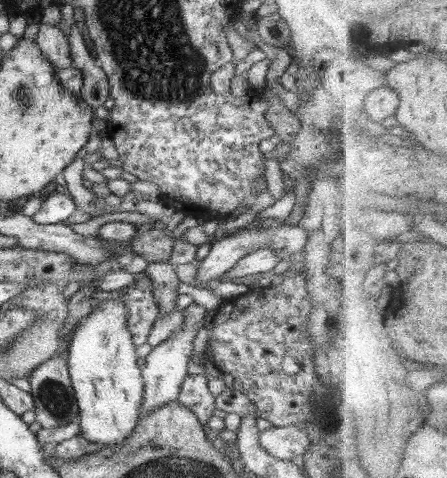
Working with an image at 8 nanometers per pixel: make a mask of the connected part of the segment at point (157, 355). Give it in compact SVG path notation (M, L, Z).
M192 303L183 310L184 328L182 332L174 333L174 336L159 346L153 348L152 352L146 356L146 364L141 366L141 376L144 380L144 401L140 408L140 417L150 414L156 408L162 408L166 404L172 404L179 398L181 385L188 376L188 362L193 356L193 342L207 315L206 307L200 303Z

